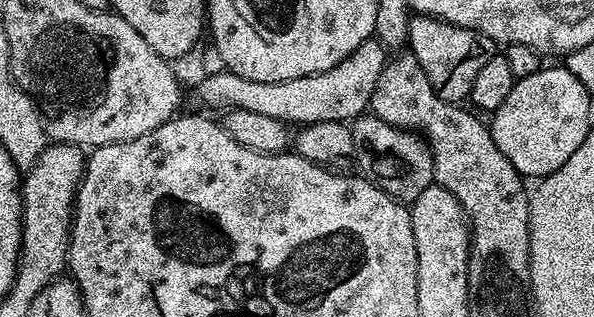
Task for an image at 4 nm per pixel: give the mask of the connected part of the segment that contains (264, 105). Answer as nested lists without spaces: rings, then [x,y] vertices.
[[[373,36],[362,40],[362,44],[358,44],[350,56],[346,56],[346,60],[334,64],[334,68],[326,68],[326,72],[294,76],[294,80],[263,82],[246,80],[246,76],[238,76],[233,70],[225,68],[217,74],[204,74],[196,94],[208,106],[241,106],[246,108],[246,112],[274,116],[274,120],[282,120],[297,127],[319,122],[351,123],[371,107],[374,84],[378,84],[378,76],[382,76],[382,68],[389,57],[389,51]]]

